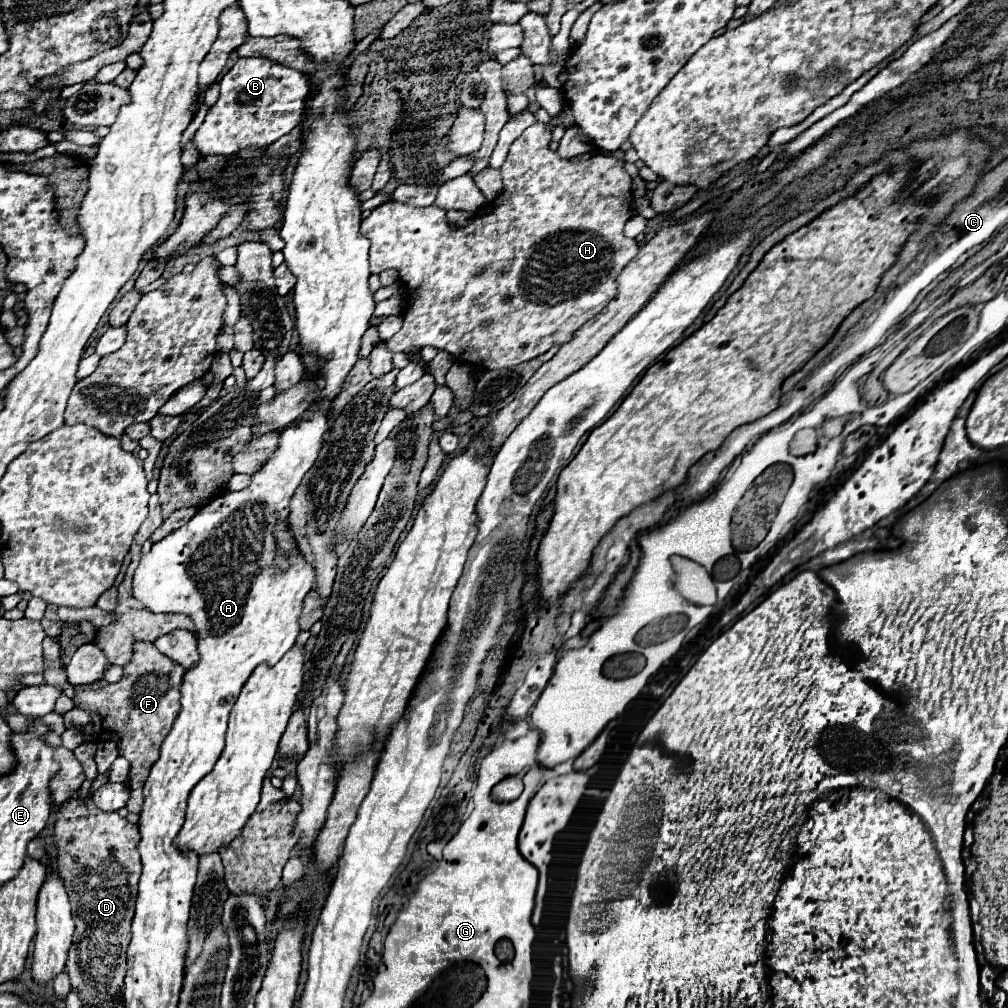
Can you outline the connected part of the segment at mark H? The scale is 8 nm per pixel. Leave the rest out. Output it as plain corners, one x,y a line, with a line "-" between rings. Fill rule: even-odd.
534,123
532,127
528,127
510,147
510,153
506,157
506,161
502,163
500,171
504,177
504,185
506,189
488,205
486,211
476,213
470,223
466,227
454,227
448,223
446,219
446,211
440,209
438,205
428,205
428,207
412,207
412,205
404,205
404,203
396,203
390,201
386,205
380,205
378,209
374,209
364,221
362,221
362,235
366,235
372,243
370,247
370,271
372,273
382,273
386,269
396,269
400,273
400,281
406,283
407,291
414,291
410,295
410,301
402,313
402,329
384,341
384,345
392,351
392,353
400,353
400,351
408,351
412,347
436,347
442,351
448,351
454,357
460,357
466,351
470,351
470,355
476,355
478,361
482,363
484,369
506,369
506,367
516,367
520,363
526,363
542,353
546,353
552,345
564,345
568,343
574,333
594,315
598,315
608,301
616,295
616,279
620,275
620,271
638,255
638,241
636,239
628,239
624,235
624,225
626,221
634,215
632,211
632,177
624,171
622,161
618,161
612,155
594,155
590,159
582,159
582,161
568,161
558,157
556,151
550,151
550,141
552,141
552,125
546,123

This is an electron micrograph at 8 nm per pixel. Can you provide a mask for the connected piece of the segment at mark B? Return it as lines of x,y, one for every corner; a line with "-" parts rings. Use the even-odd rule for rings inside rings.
246,57
238,59
238,63
224,75
220,81
220,99
214,107
208,109
208,115
200,129
196,131
196,145
202,155
232,155
240,149
248,147
268,147
282,135
288,135
300,121
304,113
304,99
308,97
308,77
290,67
280,67
270,59

